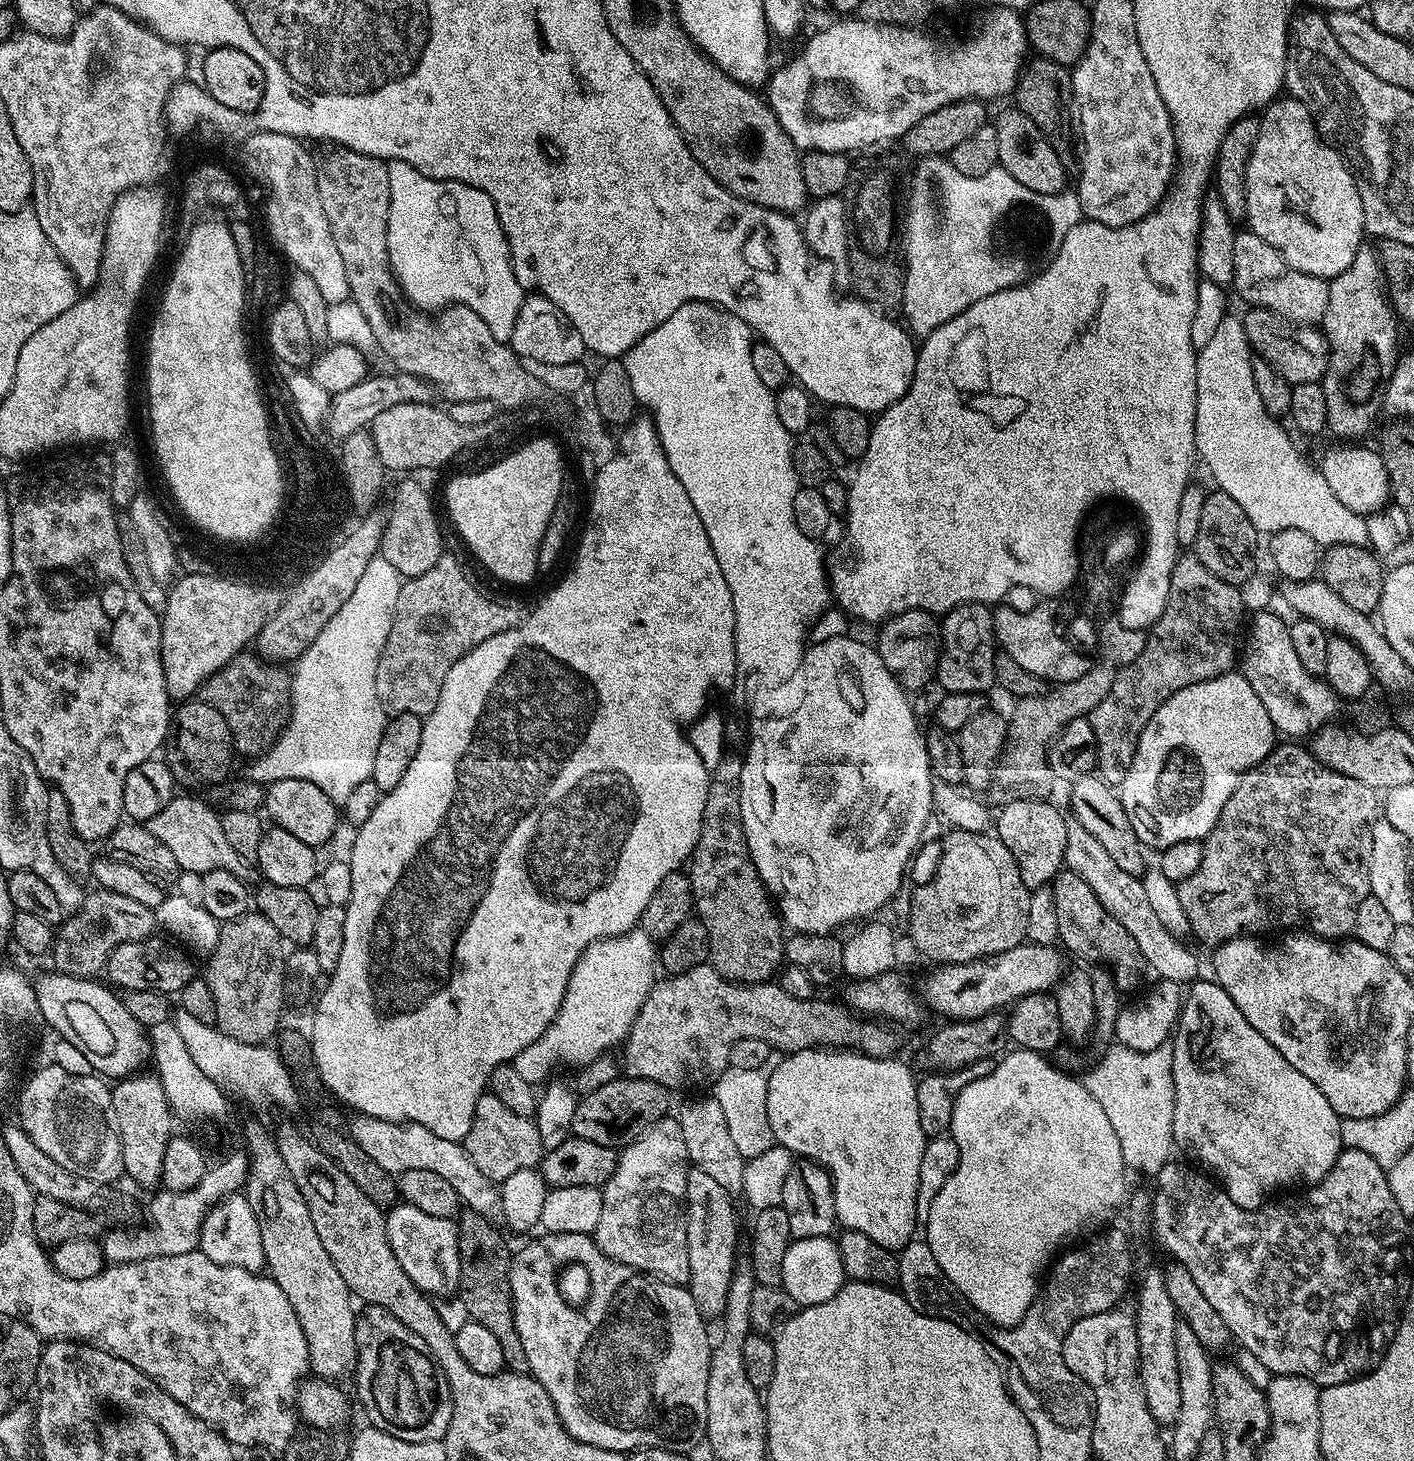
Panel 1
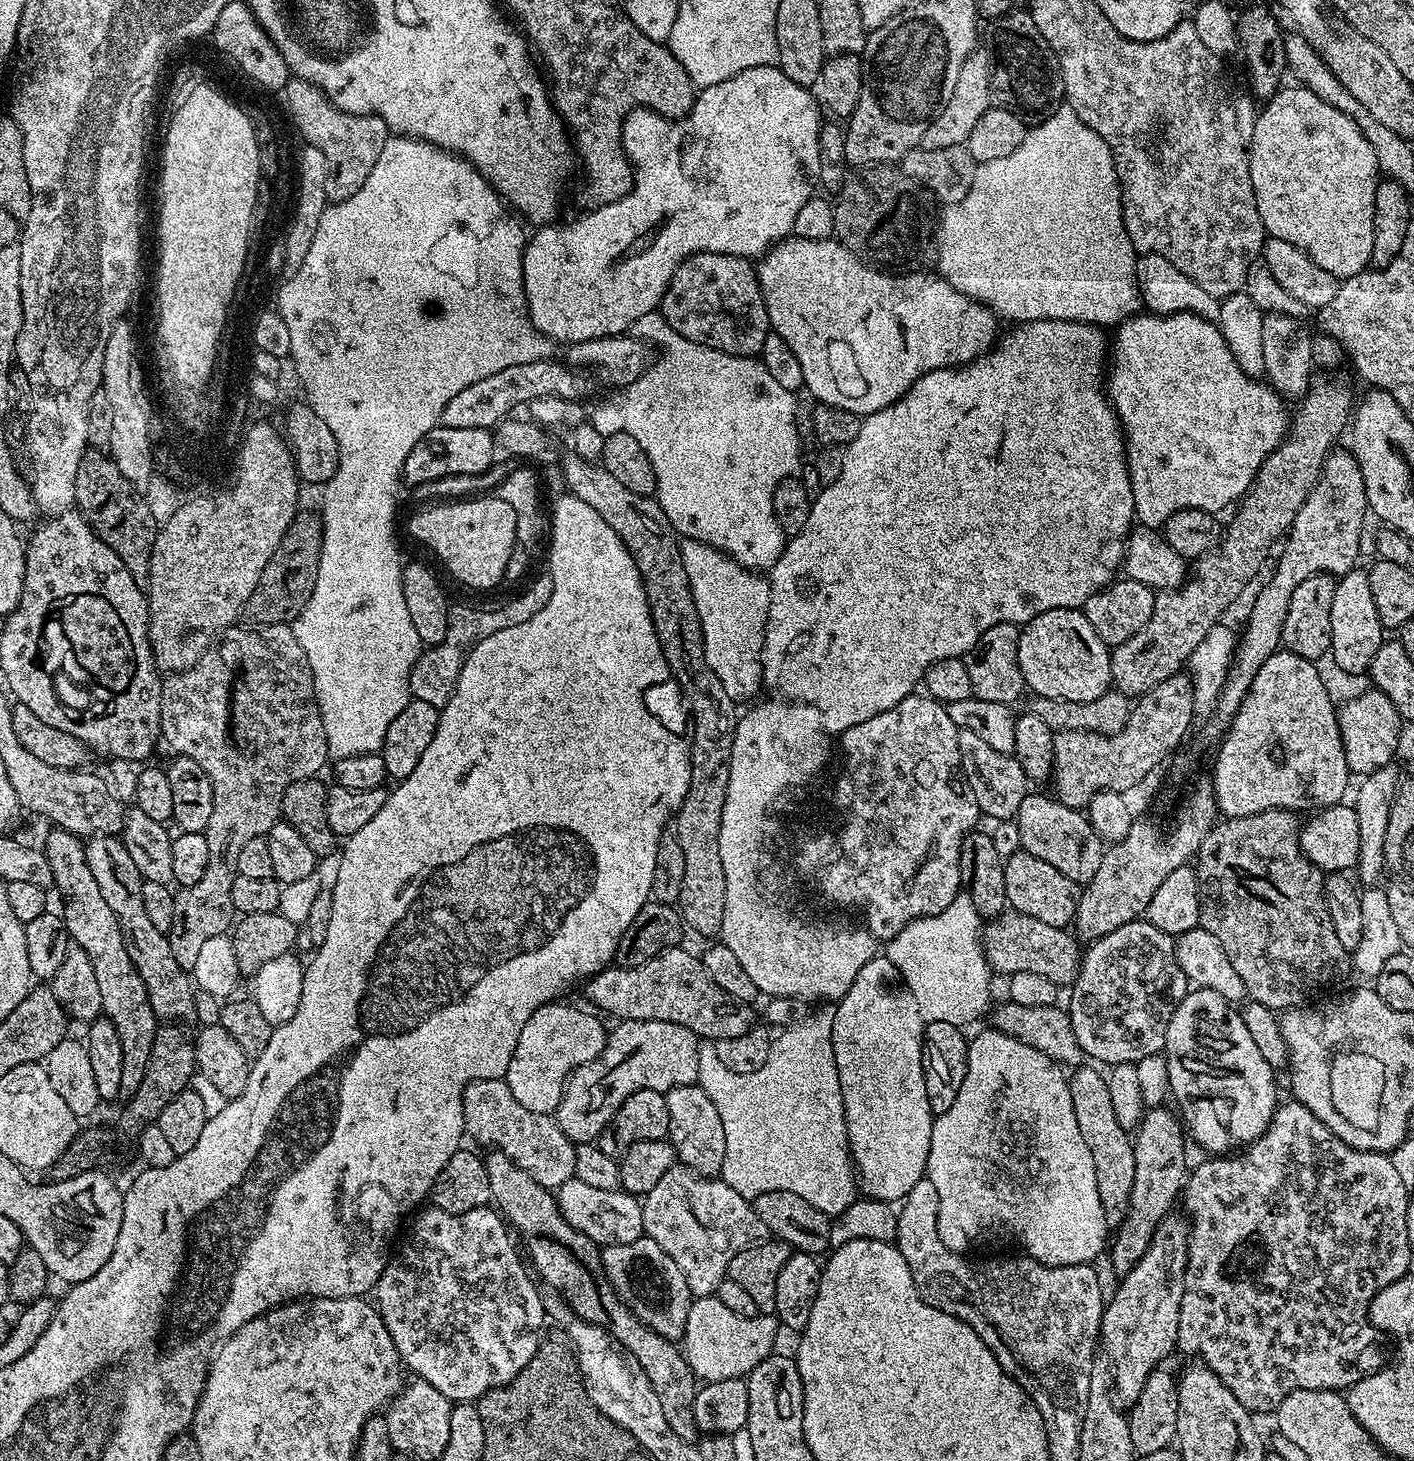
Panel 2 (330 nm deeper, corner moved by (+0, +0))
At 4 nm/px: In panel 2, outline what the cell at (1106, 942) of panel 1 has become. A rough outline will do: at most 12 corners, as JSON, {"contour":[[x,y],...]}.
{"contour":[[1016,851],[1005,859],[1008,908],[1067,929],[1081,885]]}

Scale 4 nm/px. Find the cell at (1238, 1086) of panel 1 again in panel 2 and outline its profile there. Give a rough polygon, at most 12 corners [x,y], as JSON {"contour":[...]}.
{"contour":[[1196,988],[1162,1055],[1183,1127],[1231,1153],[1268,1129],[1277,1073]]}

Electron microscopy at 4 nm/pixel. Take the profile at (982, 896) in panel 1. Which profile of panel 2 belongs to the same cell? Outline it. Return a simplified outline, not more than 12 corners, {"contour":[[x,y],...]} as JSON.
{"contour":[[1005,910],[983,925],[989,968],[1070,986],[1082,948],[1071,931]]}

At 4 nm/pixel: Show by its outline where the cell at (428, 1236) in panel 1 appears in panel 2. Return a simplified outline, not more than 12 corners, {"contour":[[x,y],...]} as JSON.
{"contour":[[495,1207],[411,1217],[374,1289],[403,1367],[475,1402],[542,1292]]}

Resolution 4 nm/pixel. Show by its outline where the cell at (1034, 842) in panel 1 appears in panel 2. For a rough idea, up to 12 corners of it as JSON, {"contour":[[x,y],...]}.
{"contour":[[1029,794],[1020,847],[1081,886],[1105,841],[1081,809]]}

